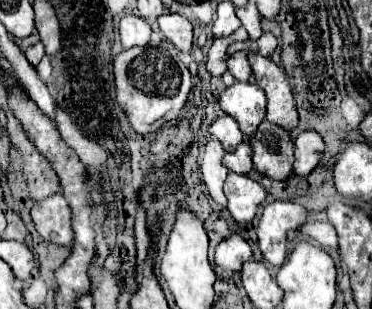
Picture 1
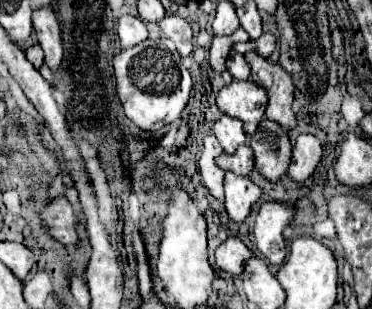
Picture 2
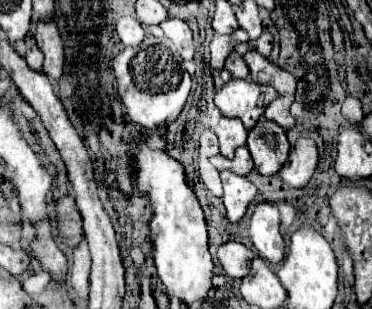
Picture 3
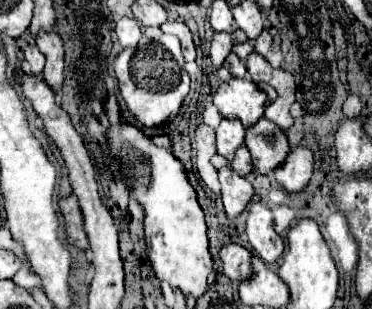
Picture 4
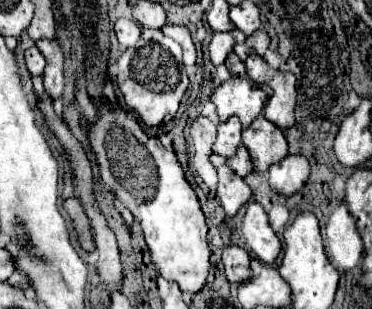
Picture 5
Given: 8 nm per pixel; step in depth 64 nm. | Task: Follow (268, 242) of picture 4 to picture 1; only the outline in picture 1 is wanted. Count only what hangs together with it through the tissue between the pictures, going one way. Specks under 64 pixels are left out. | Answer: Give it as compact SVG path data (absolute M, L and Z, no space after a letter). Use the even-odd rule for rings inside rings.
M268 202L264 206L264 212L262 212L262 218L258 222L258 246L264 254L264 258L272 264L272 266L282 266L284 260L286 260L286 236L290 230L298 230L300 226L306 224L306 218L308 218L308 210L300 204L294 204L294 202Z

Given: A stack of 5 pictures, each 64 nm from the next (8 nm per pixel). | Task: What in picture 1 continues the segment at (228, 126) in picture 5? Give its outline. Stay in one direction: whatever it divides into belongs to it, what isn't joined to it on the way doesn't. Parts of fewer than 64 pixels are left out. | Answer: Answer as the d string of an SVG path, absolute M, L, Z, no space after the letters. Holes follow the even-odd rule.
M222 114L210 126L210 134L222 142L222 146L224 146L226 152L232 152L244 140L244 136L242 136L242 132L238 128L238 122L232 116L228 116L228 114Z

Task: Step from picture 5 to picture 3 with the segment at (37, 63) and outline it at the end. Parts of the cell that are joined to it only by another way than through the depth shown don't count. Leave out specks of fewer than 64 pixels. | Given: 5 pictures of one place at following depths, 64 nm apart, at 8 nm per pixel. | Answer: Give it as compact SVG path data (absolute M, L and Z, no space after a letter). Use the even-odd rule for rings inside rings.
M30 46L28 50L26 50L26 62L34 68L34 70L42 70L42 52L38 50L38 46Z

